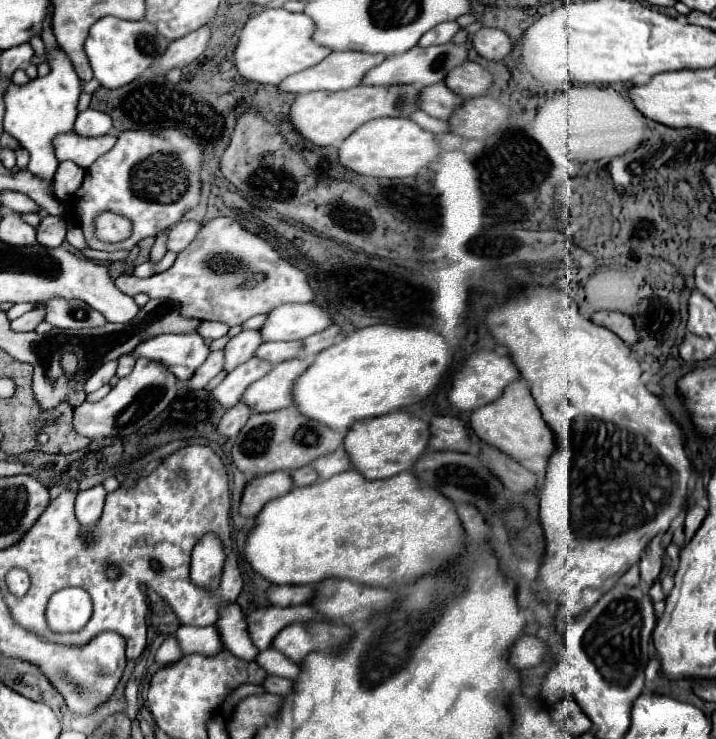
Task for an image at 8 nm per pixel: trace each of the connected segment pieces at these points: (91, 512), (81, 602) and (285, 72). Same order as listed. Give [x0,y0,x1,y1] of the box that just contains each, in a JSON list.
[[75,486,107,530],[47,588,91,632],[235,8,331,84]]

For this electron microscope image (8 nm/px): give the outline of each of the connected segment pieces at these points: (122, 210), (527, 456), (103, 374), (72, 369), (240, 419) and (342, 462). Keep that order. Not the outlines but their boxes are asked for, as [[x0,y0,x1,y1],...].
[[71,128,203,250],[471,378,557,462],[83,362,117,394],[61,352,79,378],[219,402,253,438],[311,446,351,480]]

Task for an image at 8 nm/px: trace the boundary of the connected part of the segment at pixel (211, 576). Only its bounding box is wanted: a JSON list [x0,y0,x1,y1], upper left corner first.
[191,534,225,590]

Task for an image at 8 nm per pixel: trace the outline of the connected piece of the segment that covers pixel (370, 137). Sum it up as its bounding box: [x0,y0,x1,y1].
[339,118,443,178]

